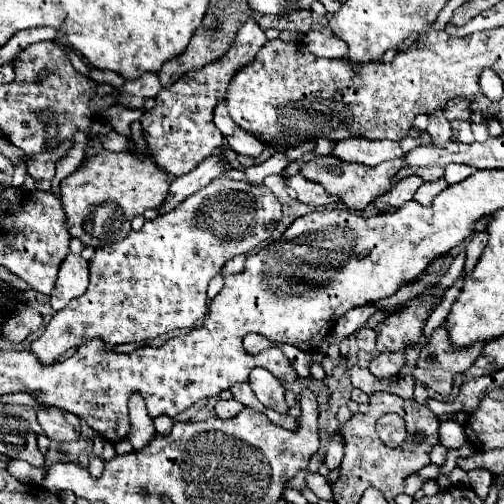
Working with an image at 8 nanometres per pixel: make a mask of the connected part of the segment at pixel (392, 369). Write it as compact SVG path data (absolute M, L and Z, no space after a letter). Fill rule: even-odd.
M386 353L386 355L376 355L372 361L370 361L370 373L378 379L386 379L386 377L392 377L396 373L400 373L400 369L404 367L404 353Z

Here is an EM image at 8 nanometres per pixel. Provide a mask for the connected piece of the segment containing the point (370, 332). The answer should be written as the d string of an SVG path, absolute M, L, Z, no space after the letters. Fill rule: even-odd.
M360 329L358 333L356 333L356 343L358 343L358 347L362 349L362 351L366 351L366 353L372 353L374 351L374 345L376 345L376 331L374 329Z

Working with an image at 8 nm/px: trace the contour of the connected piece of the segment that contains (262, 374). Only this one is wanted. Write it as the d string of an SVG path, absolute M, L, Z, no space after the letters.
M252 369L248 383L266 409L288 413L288 405L284 401L284 387L280 381L276 381L276 377L272 377L272 373L268 373L266 369Z

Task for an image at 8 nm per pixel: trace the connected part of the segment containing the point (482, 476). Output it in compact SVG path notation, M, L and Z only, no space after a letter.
M474 469L474 471L468 471L468 477L470 477L472 491L480 499L486 499L486 495L490 491L490 485L492 485L492 473L486 471L486 469Z

